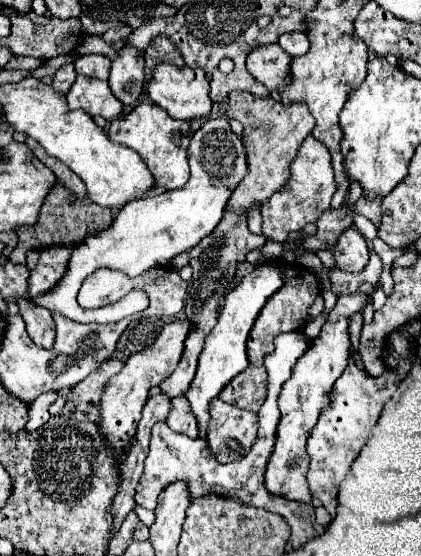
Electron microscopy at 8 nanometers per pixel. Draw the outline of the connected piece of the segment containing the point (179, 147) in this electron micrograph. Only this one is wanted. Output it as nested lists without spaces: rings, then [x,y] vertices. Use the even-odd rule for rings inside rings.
[[[140,102],[132,112],[112,120],[108,136],[118,144],[124,144],[124,146],[136,150],[142,156],[148,170],[154,174],[156,186],[174,190],[174,188],[182,188],[188,182],[190,170],[188,170],[186,150],[188,150],[188,144],[192,138],[192,130],[190,130],[188,122],[172,120],[168,116],[168,112],[164,112],[160,106],[156,106],[152,102]]]

